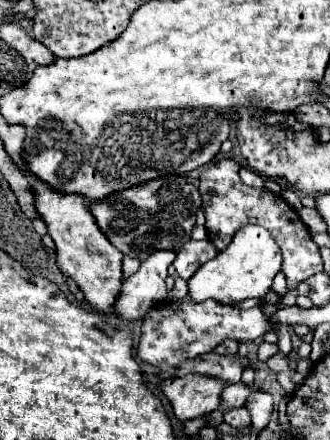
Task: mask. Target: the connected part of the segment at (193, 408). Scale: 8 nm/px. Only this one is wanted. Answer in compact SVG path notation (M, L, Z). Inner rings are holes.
M187 374L165 380L161 390L171 400L175 416L179 420L191 420L217 410L221 406L221 394L225 386L229 384L221 382L219 378Z

